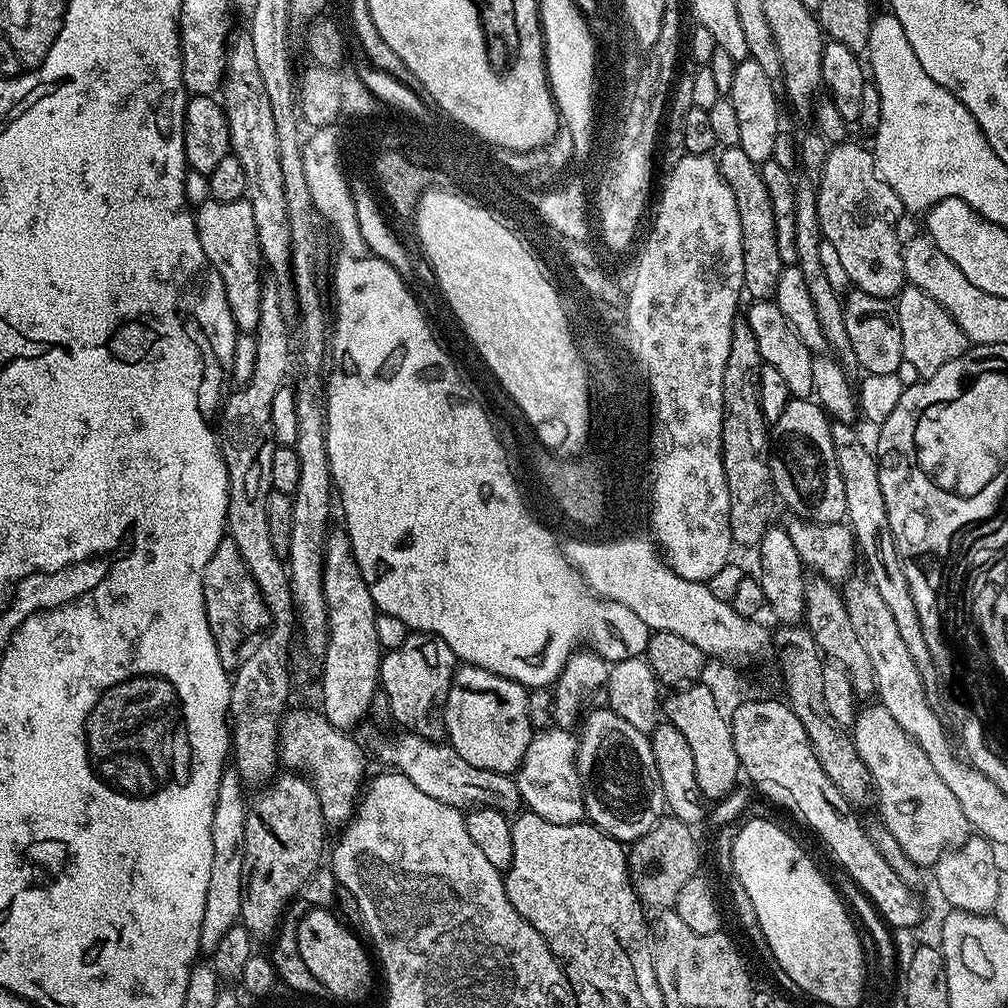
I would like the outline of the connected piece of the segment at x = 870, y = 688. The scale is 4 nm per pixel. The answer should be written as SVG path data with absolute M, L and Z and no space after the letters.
M811 575L805 579L806 606L804 607L804 624L812 637L815 638L817 648L829 659L841 665L853 682L853 690L857 701L868 702L875 697L876 683L874 682L874 668L858 634L851 625L849 612L845 608L841 591L823 576Z

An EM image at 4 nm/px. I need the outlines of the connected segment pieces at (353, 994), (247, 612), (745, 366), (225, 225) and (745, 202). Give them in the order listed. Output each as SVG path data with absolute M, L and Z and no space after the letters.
M309 907L299 926L299 950L327 995L337 996L340 1000L356 1000L366 995L372 984L373 961L370 956L368 961L359 938L330 911L327 907Z
M231 538L222 541L218 550L214 550L214 558L206 562L202 586L208 625L214 642L218 646L218 658L224 668L238 669L242 666L242 662L246 662L246 657L238 652L240 628L256 628L248 634L264 634L268 630L270 617L264 599L260 597L258 586L253 582L250 570L242 554L238 554L238 546L234 546Z
M737 318L730 338L730 358L726 358L726 374L722 374L724 421L722 422L722 466L730 494L730 534L733 545L755 549L762 534L770 526L767 520L772 503L777 503L776 488L768 465L770 425L764 420L758 386L760 385L758 342L750 332L747 319Z
M209 198L195 209L194 215L198 242L202 242L206 258L222 278L237 329L244 334L255 333L260 309L262 257L258 246L258 226L254 226L254 210L250 210L250 202L247 198L234 202Z
M739 146L735 148L720 148L718 152L718 163L720 173L726 182L726 186L730 186L730 190L734 194L734 202L738 206L738 218L742 222L742 274L744 275L744 292L751 297L752 300L771 300L776 295L776 287L778 286L778 278L785 268L782 258L778 258L778 238L774 238L774 206L770 206L770 193L766 190L766 182L762 182L762 174L759 167L750 162L746 150L742 150Z

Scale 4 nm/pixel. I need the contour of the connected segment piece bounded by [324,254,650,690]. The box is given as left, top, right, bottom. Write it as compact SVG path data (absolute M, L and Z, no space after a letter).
M371 254L364 257L341 255L339 259L332 272L332 288L336 291L336 318L334 314L334 323L330 328L330 371L326 376L326 450L338 508L340 504L344 511L342 524L352 543L358 570L362 570L362 578L377 609L394 614L394 618L402 618L402 622L406 622L412 632L429 632L432 636L442 638L442 642L446 642L446 646L450 646L456 655L457 661L490 670L502 678L510 678L529 690L555 685L566 662L581 646L598 653L609 662L643 657L648 650L650 629L640 623L630 609L622 606L622 602L604 600L589 592L579 572L564 557L560 545L553 543L550 534L546 534L539 525L532 525L532 520L524 516L524 509L520 507L502 460L484 452L484 420L476 420L476 416L481 413L476 412L476 404L468 404L468 399L461 398L459 383L451 376L449 364L444 356L436 353L435 346L430 346L428 331L422 330L420 315L414 314L412 299L406 297L408 284L399 276L398 270L390 266L390 262Z

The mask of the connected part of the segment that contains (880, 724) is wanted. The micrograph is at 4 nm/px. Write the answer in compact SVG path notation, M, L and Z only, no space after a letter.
M878 702L861 707L850 733L862 762L868 767L871 787L876 787L876 804L880 807L878 819L894 838L898 838L898 846L902 846L912 861L921 866L935 865L945 852L968 839L970 825L966 814L962 814L962 806L958 806L958 798L954 798L946 782L942 782L922 746L894 722L890 710Z

